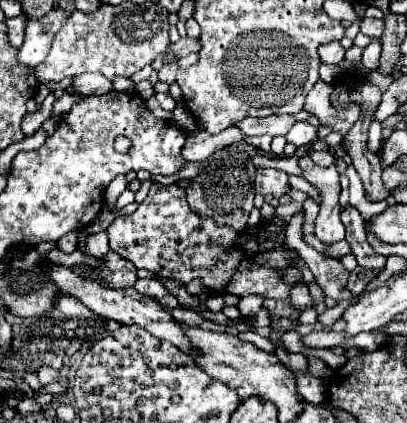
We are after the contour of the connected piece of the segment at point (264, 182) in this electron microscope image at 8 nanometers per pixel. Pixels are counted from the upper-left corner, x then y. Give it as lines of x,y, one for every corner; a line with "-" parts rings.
259,169
257,177
255,177
255,189
261,195
281,197
287,191
287,187
289,187
287,179
289,177
287,177
285,171
279,171
279,169

